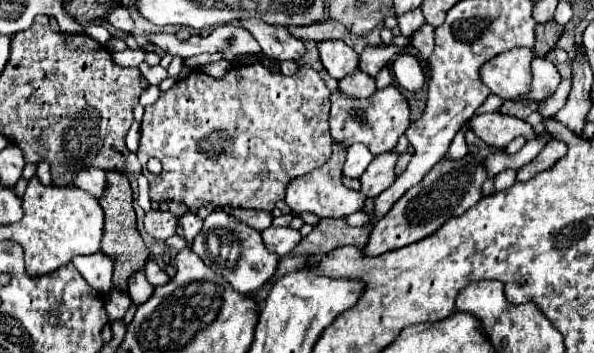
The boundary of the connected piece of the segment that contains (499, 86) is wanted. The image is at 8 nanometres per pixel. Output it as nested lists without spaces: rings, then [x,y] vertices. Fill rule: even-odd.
[[[518,47],[498,57],[492,57],[486,65],[482,65],[482,83],[502,99],[516,99],[530,91],[530,61],[534,53],[532,49]]]

